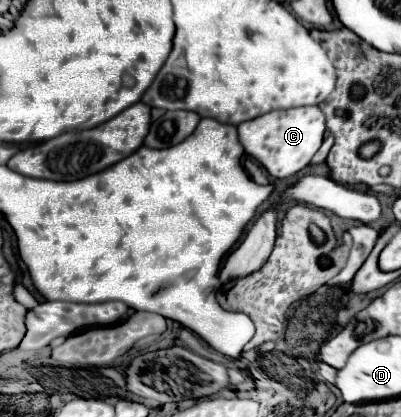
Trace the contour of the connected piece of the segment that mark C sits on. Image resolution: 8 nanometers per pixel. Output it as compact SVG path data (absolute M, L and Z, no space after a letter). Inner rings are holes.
M318 106L268 112L268 116L258 116L256 120L248 120L238 126L240 142L246 154L250 154L274 178L290 178L302 168L306 168L312 156L322 146L324 130L326 130L326 120L324 112Z

